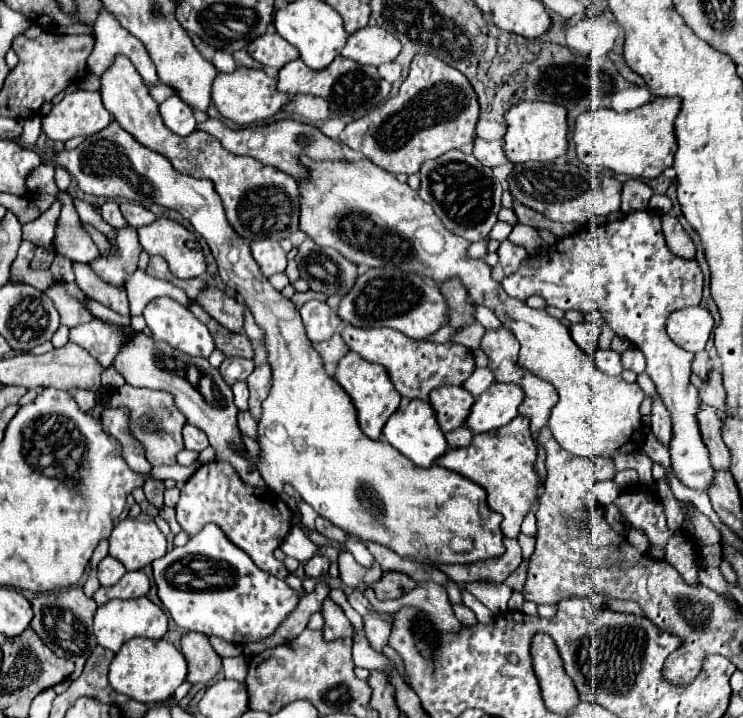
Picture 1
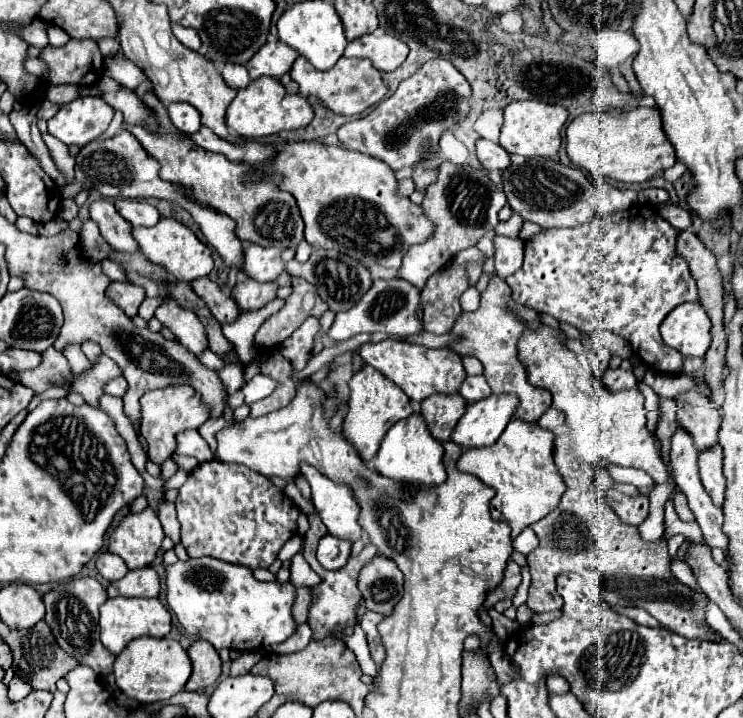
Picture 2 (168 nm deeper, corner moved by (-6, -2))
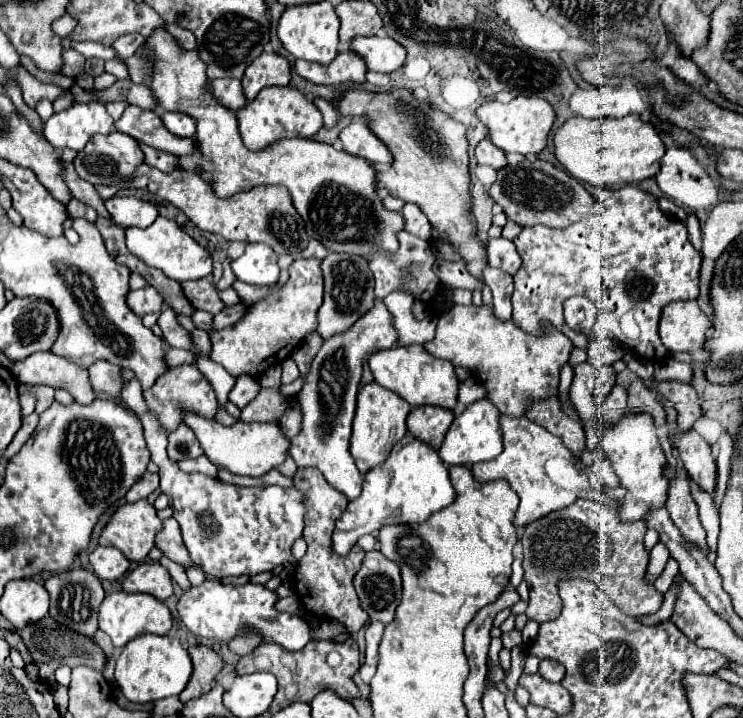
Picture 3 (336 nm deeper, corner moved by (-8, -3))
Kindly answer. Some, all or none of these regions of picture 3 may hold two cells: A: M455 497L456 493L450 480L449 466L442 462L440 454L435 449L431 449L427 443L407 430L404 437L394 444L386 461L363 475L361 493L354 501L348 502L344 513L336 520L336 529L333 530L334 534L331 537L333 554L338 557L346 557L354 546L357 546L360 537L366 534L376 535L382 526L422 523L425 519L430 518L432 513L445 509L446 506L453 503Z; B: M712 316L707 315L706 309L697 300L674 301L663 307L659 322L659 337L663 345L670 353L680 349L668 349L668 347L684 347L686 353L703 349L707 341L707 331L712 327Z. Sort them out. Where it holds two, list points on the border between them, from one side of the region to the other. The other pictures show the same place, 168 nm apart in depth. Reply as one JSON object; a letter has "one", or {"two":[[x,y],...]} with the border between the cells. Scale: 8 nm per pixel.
{"A":"one","B":"one"}

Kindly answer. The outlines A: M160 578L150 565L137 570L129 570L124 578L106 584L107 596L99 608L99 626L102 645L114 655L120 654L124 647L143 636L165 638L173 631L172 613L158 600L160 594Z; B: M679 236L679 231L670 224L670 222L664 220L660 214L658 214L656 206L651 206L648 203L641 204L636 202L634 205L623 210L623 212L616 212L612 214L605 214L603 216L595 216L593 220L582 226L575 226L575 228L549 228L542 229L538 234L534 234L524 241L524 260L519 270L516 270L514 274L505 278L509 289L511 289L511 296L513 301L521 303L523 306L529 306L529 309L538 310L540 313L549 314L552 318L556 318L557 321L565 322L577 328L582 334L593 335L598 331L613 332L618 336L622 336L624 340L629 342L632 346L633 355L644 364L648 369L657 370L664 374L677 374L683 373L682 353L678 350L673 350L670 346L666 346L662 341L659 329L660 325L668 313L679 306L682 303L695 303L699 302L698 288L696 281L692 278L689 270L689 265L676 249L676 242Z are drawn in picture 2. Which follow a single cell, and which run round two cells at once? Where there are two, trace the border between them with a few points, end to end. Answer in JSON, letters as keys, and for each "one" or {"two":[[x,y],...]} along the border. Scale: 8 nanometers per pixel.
{"A":{"two":[[157,597],[117,595],[109,598]]},"B":"one"}

